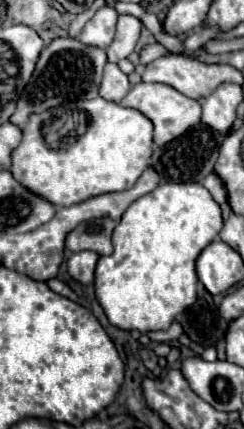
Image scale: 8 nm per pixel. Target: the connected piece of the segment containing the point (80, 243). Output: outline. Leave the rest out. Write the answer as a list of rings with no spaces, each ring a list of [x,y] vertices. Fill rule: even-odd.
[[[107,217],[81,223],[81,225],[77,225],[77,229],[73,229],[67,235],[67,249],[73,253],[95,251],[99,255],[111,255],[113,253],[111,233],[113,233],[115,225],[117,223]]]

